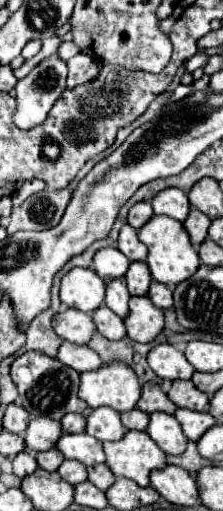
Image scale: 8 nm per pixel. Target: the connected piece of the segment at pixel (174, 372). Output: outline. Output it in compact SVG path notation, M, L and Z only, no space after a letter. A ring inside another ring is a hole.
M160 343L150 349L148 365L162 379L190 379L194 367L188 363L182 351L178 351L172 343Z

